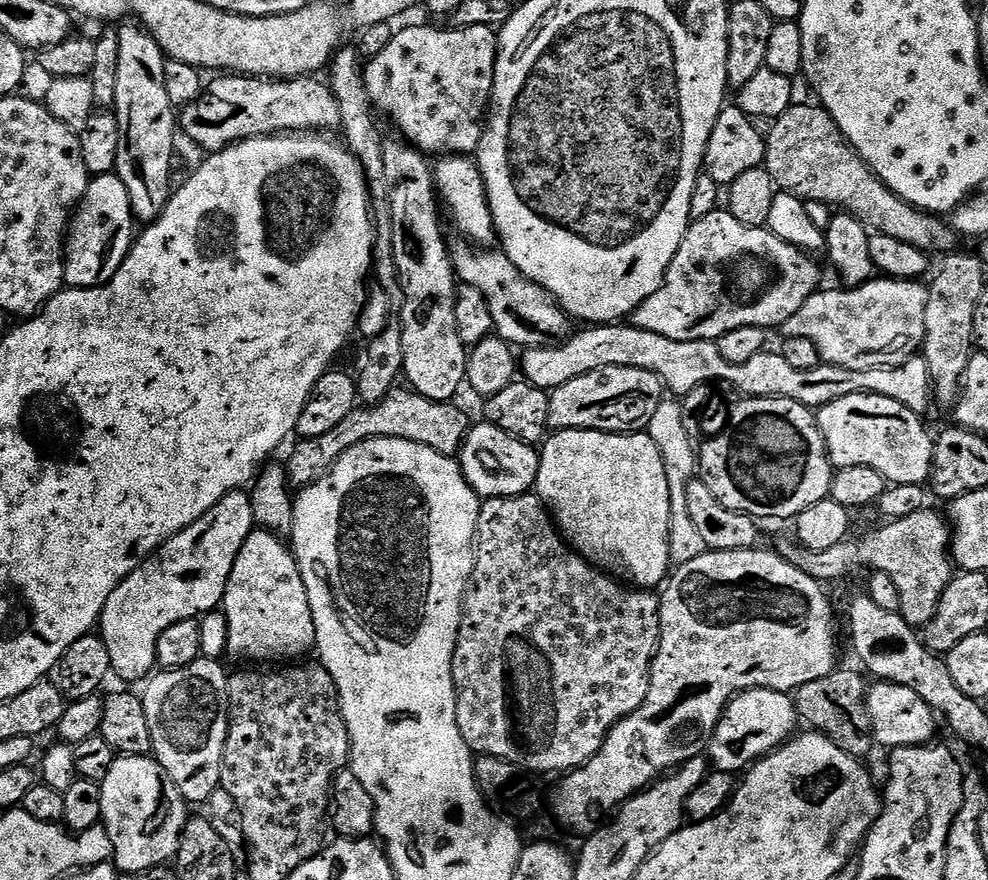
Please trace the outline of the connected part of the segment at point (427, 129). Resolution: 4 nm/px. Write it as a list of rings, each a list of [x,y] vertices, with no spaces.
[[[408,32],[405,36],[400,36],[397,40],[392,40],[372,61],[365,63],[362,68],[365,88],[369,92],[372,100],[372,106],[375,111],[382,117],[392,116],[392,124],[401,132],[399,135],[411,147],[417,148],[418,151],[425,154],[433,154],[432,152],[444,152],[440,154],[455,154],[457,156],[467,157],[469,154],[475,153],[480,146],[480,139],[484,137],[484,129],[486,127],[486,109],[489,107],[492,98],[492,83],[496,77],[496,54],[498,51],[498,40],[495,35],[480,36],[484,34],[456,34],[460,36],[427,36],[424,32]]]

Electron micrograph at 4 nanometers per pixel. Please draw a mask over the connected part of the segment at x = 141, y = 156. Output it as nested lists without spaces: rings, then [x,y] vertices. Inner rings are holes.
[[[139,23],[119,25],[118,86],[114,114],[120,133],[115,176],[122,178],[130,194],[132,215],[141,225],[155,224],[174,191],[172,155],[176,152],[178,112],[166,94],[166,57],[158,42]]]

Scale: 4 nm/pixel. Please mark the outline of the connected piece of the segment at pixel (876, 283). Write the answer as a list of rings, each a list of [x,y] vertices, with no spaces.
[[[873,278],[869,280],[868,283],[861,285],[860,288],[836,286],[836,288],[830,289],[829,292],[824,291],[825,290],[817,290],[816,293],[809,298],[802,320],[805,320],[805,322],[808,323],[808,329],[806,329],[807,335],[817,344],[818,354],[825,365],[832,365],[846,371],[874,371],[878,368],[902,367],[906,361],[917,355],[918,349],[923,345],[924,338],[927,334],[926,310],[929,298],[929,285],[927,283],[924,284],[924,282],[921,282],[920,280]]]

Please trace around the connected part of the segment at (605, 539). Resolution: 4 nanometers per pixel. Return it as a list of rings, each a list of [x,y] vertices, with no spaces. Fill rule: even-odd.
[[[566,430],[565,432],[553,431],[545,439],[539,449],[540,470],[536,479],[535,495],[540,497],[544,507],[548,509],[559,533],[565,541],[579,555],[594,568],[631,586],[636,590],[656,590],[669,579],[670,569],[673,567],[672,550],[670,548],[670,536],[672,534],[672,499],[670,498],[670,486],[666,478],[666,466],[662,462],[662,454],[658,446],[651,440],[647,431],[641,430],[631,434],[622,432],[583,432],[582,430]]]

